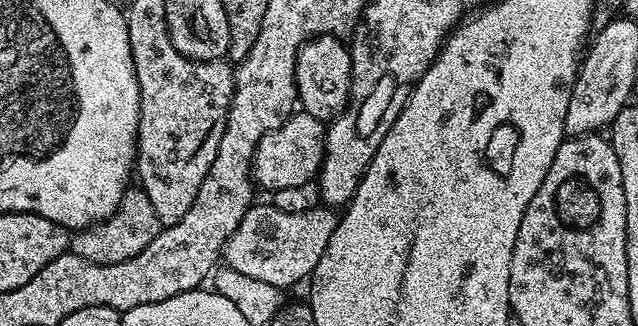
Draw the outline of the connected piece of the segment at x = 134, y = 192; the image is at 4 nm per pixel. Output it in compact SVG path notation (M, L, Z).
M135 185L123 194L119 208L108 219L76 230L70 236L69 251L93 265L117 265L121 261L129 261L129 257L137 257L137 253L141 253L145 245L159 235L160 230L161 224L149 197L142 186Z

